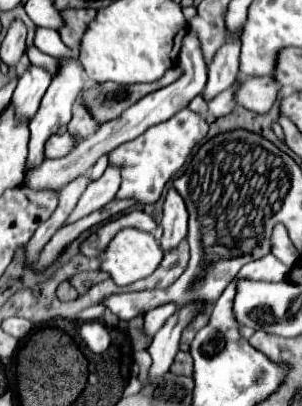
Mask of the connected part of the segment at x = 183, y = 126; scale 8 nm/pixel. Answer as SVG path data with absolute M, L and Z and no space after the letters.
M182 109L172 119L146 129L140 137L122 143L108 153L108 163L120 167L122 185L116 199L136 199L138 205L152 205L162 197L166 183L182 169L194 147L198 147L208 135L208 123L204 117L190 109Z

